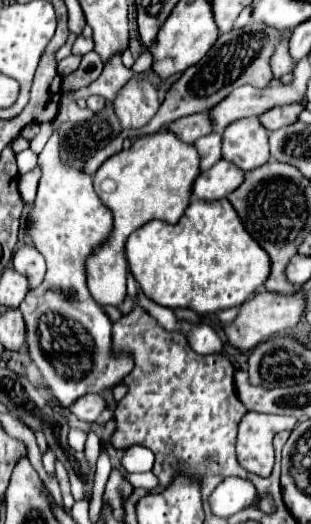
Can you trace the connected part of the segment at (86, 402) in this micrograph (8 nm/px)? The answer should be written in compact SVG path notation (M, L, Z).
M86 394L86 396L80 396L74 404L70 404L70 412L78 418L78 420L84 420L84 422L94 422L98 418L98 414L106 408L106 400L98 394Z

